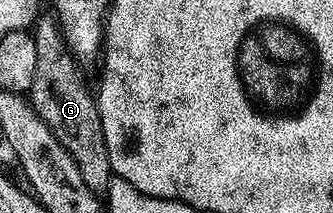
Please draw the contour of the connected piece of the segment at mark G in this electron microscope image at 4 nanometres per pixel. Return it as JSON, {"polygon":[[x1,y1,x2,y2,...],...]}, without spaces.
{"polygon":[[55,17,37,18,34,29,31,31,34,48,38,48,38,64,34,71,34,84,26,92,26,97,32,107,38,112,50,132,74,156,82,178,90,188,99,191,107,187,112,174,110,156,106,152,106,140,102,130,102,120,96,107,96,95,93,87,88,87,84,74,80,71,81,59,68,46,67,39]]}

